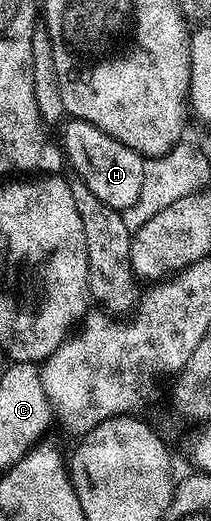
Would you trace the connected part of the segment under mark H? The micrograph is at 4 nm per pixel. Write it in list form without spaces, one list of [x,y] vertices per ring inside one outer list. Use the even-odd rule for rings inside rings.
[[[67,119],[62,130],[62,144],[66,147],[66,156],[70,159],[71,166],[74,167],[74,176],[85,183],[88,190],[108,207],[119,210],[132,207],[136,198],[140,198],[146,160],[136,150],[124,146],[104,130],[83,120]]]

